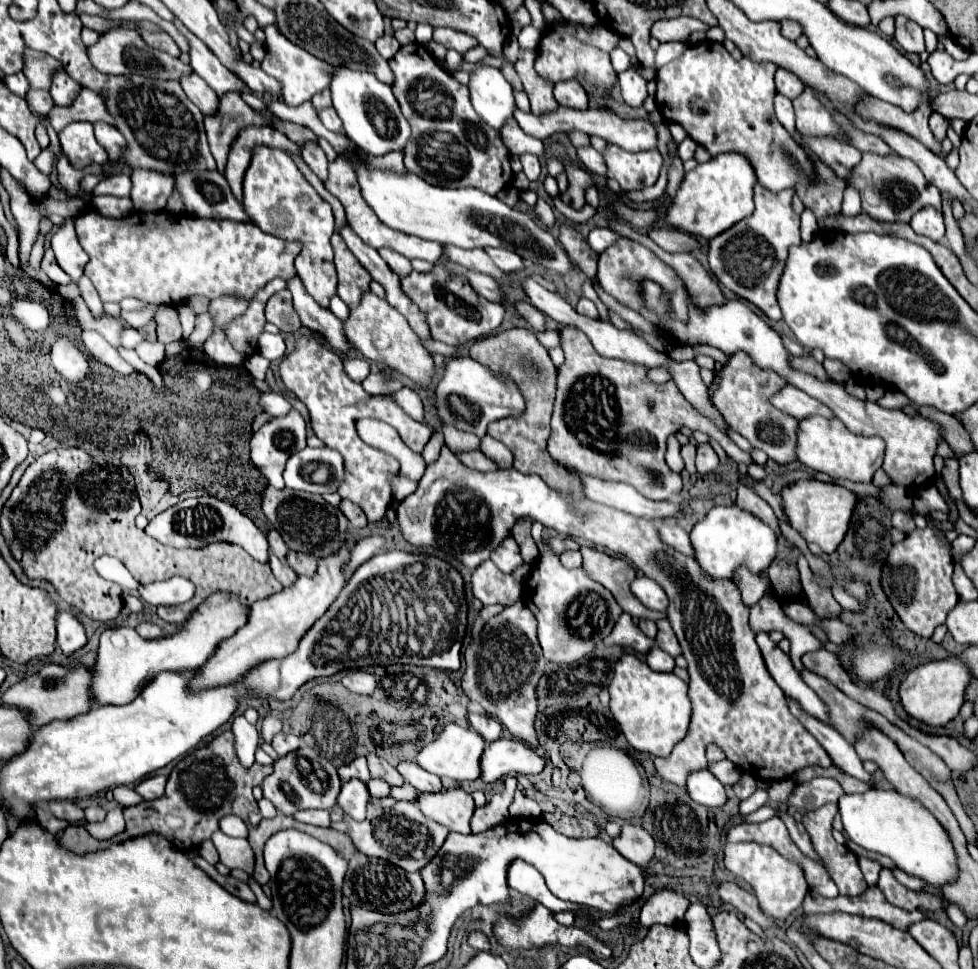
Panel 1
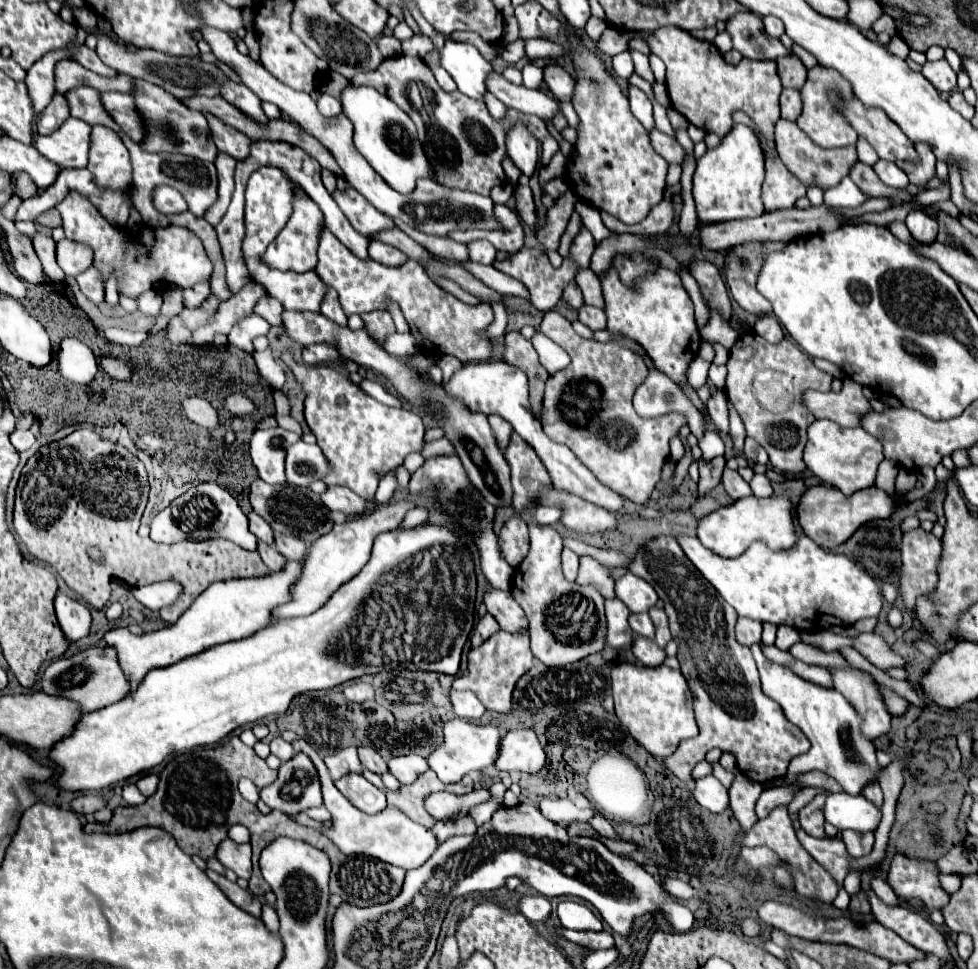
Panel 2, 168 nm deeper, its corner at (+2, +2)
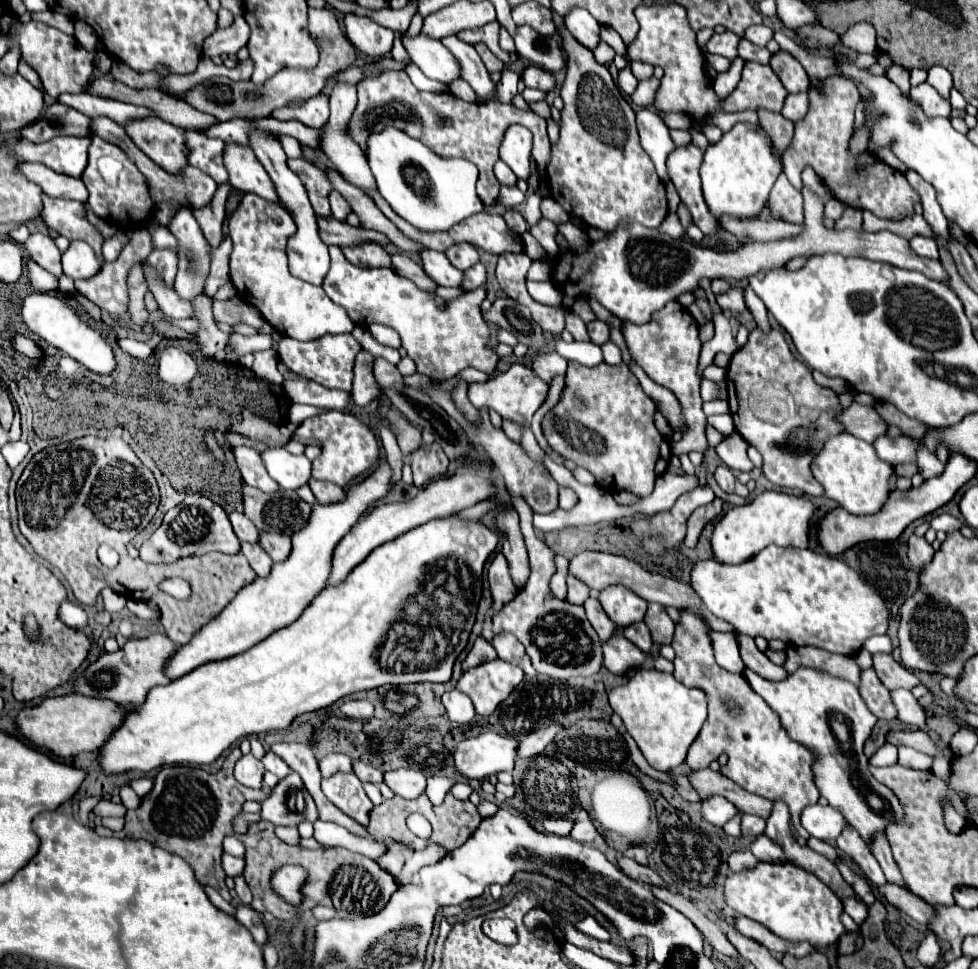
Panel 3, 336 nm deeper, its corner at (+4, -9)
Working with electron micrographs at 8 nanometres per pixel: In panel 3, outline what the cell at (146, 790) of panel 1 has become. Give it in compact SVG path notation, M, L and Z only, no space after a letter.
M142 777L142 779L136 779L130 783L130 787L136 791L138 797L144 797L150 789L152 789L152 777Z

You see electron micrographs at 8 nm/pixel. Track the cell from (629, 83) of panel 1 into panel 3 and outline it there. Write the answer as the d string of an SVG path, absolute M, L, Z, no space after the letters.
M642 109L640 113L636 113L636 127L640 133L640 141L644 151L652 157L658 177L662 181L668 181L668 173L666 173L666 157L670 151L674 151L674 143L668 135L668 127L666 123L650 113L648 109Z

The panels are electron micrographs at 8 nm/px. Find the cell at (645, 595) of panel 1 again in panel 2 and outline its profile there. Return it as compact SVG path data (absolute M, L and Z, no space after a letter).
M626 572L616 580L616 598L620 598L630 612L648 612L656 604L658 594L646 580Z

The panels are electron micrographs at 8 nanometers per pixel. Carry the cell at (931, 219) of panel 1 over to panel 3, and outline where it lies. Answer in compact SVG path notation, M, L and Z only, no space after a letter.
M914 235L910 239L910 247L922 255L922 257L930 257L930 259L938 259L938 245L934 239L926 239L922 235Z

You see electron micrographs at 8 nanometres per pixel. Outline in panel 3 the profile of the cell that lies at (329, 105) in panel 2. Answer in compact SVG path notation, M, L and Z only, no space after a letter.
M312 97L312 99L308 99L302 107L276 109L271 113L270 117L281 121L298 119L298 121L302 121L304 125L318 129L318 127L322 127L322 125L328 121L328 117L330 117L328 99L326 99L326 97Z

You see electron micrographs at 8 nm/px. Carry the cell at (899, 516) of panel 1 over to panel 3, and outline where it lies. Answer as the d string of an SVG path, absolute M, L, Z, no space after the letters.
M938 515L938 517L934 517L932 521L930 521L930 527L934 529L934 531L944 531L944 533L950 533L950 531L954 531L954 529L960 529L960 521L958 519L954 519L952 515Z

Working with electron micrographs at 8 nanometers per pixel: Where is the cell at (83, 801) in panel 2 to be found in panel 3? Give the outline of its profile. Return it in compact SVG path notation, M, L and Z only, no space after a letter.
M98 801L98 805L94 807L94 813L98 815L98 817L124 817L124 813L126 813L126 809L124 809L124 805L116 805L116 803L112 803L112 801Z

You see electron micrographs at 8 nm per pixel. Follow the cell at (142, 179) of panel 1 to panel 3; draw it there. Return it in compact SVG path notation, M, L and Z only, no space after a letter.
M180 207L168 221L170 233L176 235L180 243L180 263L178 263L178 275L176 281L186 281L186 283L176 283L174 281L174 291L184 299L192 301L196 295L192 295L192 289L186 289L186 285L198 285L198 295L202 293L202 283L208 271L208 255L206 255L206 239L192 215L190 209Z

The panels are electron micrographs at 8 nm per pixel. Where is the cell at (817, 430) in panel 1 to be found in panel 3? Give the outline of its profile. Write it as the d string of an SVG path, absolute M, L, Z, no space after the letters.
M840 433L832 435L824 443L824 449L814 457L812 473L816 481L824 487L824 495L828 499L836 501L840 507L844 507L854 515L872 515L882 507L882 503L890 493L888 479L894 473L894 467L878 459L870 443L864 443L848 433Z

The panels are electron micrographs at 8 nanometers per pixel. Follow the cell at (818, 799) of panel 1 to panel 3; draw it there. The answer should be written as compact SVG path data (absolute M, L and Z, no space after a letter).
M744 815L742 817L742 835L744 837L754 837L754 835L762 835L766 827L766 819L758 817L758 815Z

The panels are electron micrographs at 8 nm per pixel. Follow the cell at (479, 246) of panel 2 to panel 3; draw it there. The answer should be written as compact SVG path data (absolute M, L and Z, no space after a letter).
M458 243L458 245L452 245L448 251L446 251L446 257L450 259L450 263L462 271L470 269L472 265L476 265L480 261L480 255L476 251L476 247L472 247L470 243Z

